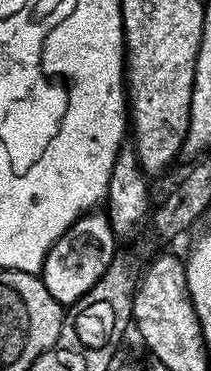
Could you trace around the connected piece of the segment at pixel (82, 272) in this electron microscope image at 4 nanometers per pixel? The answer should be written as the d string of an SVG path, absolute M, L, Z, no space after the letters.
M91 211L83 213L76 223L72 223L72 227L68 227L68 231L64 231L64 235L60 235L60 239L56 239L44 259L40 276L59 305L73 306L85 293L92 291L92 287L96 287L112 260L110 237L112 230L109 216L102 211Z

